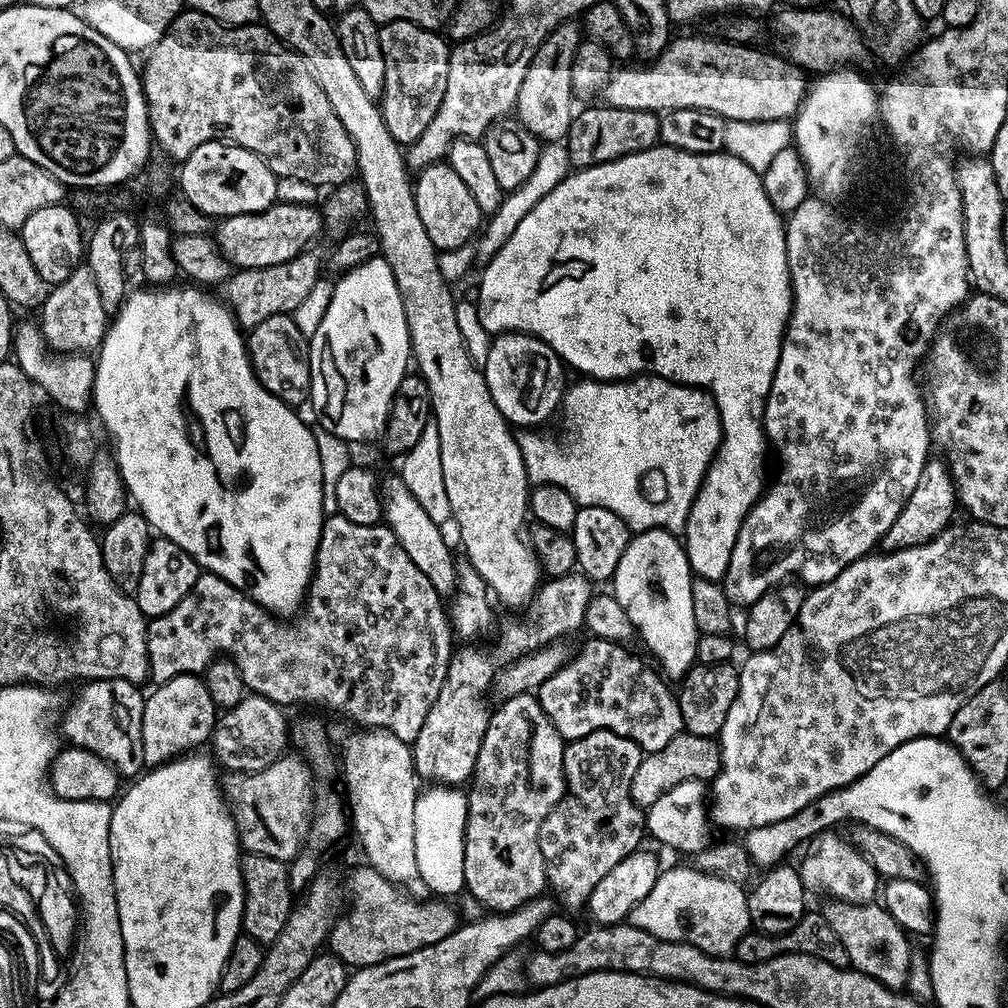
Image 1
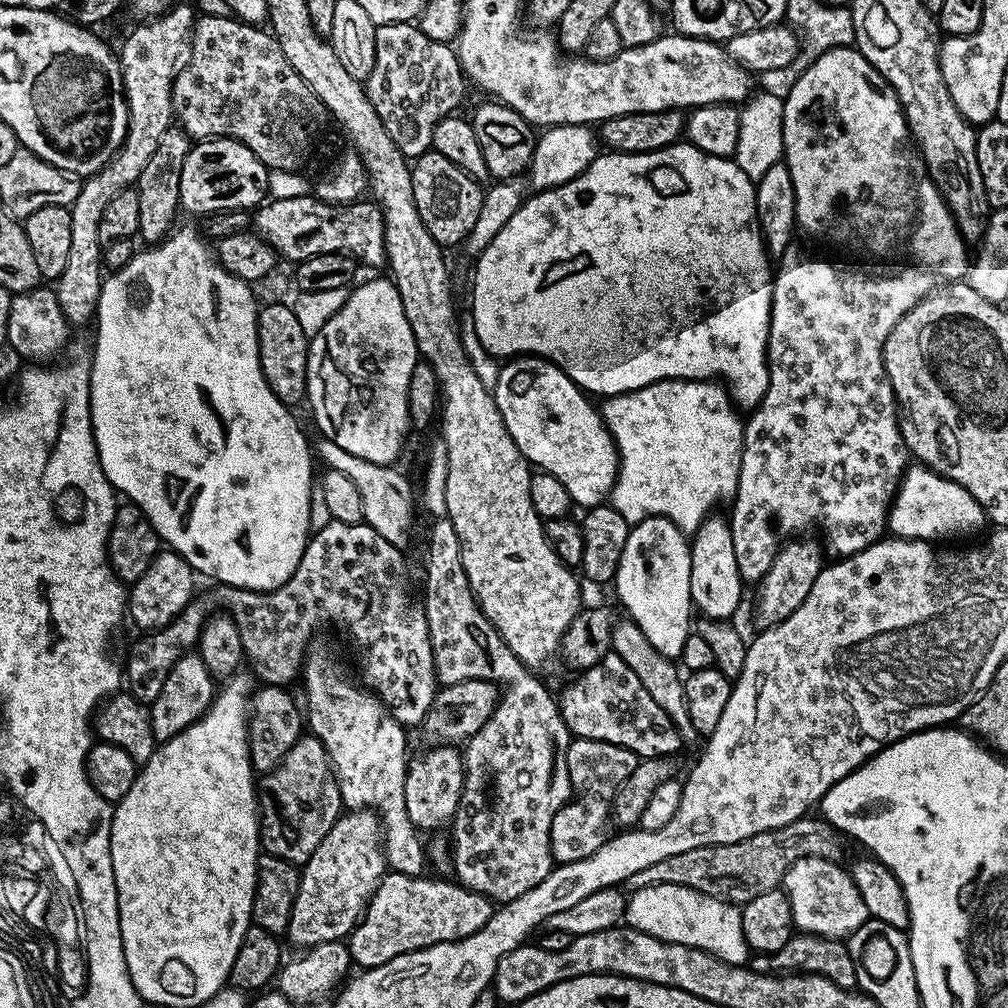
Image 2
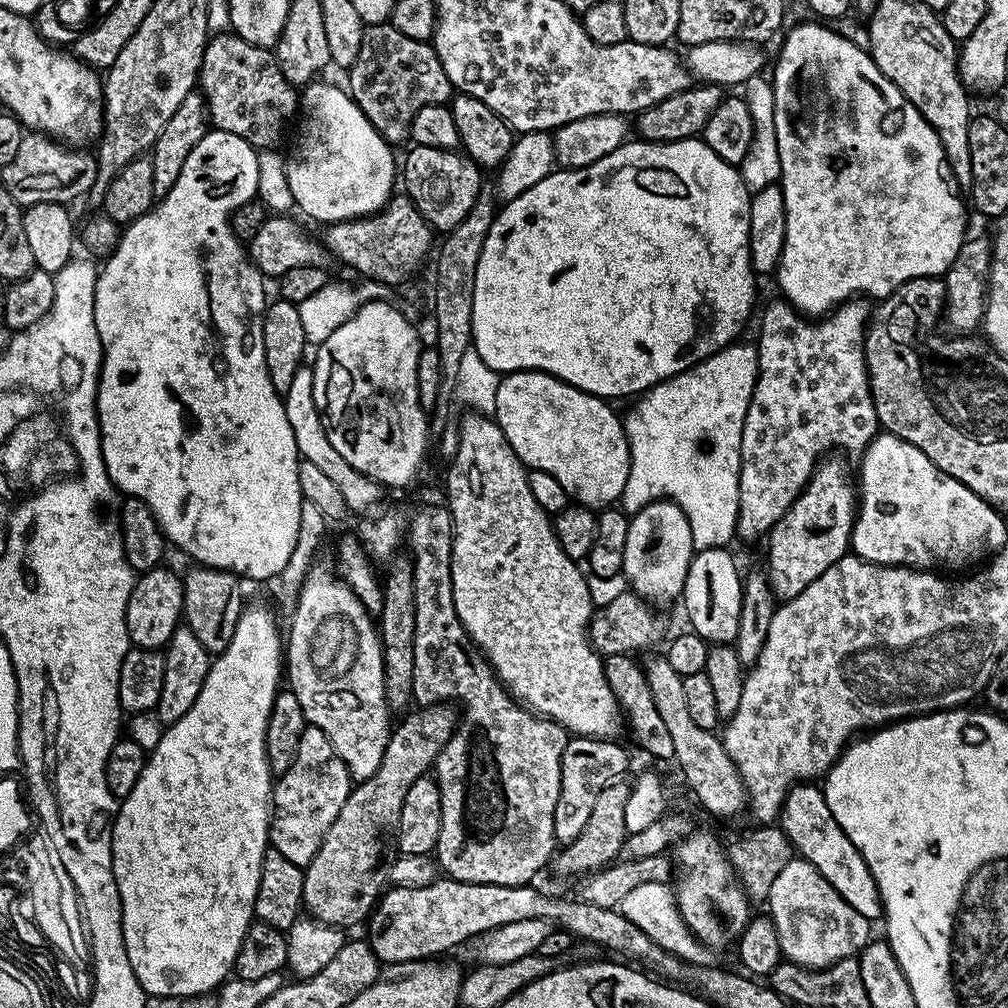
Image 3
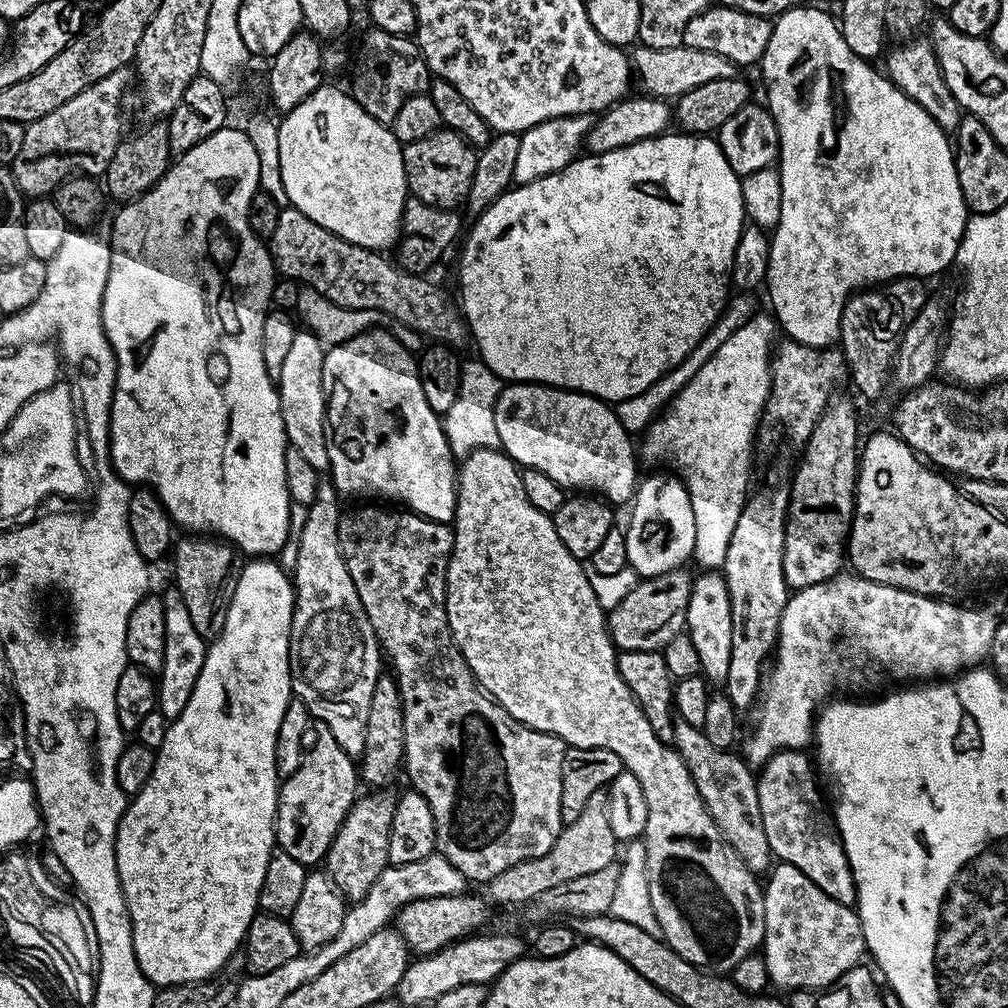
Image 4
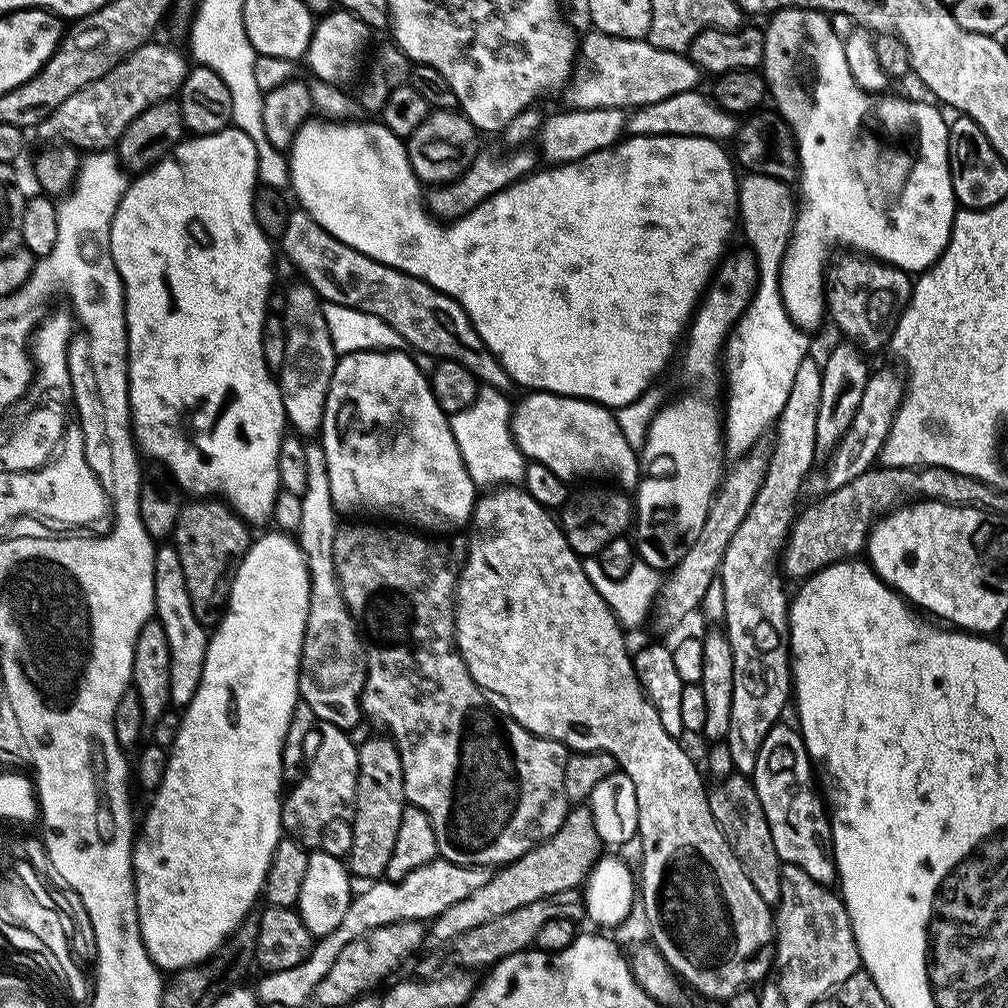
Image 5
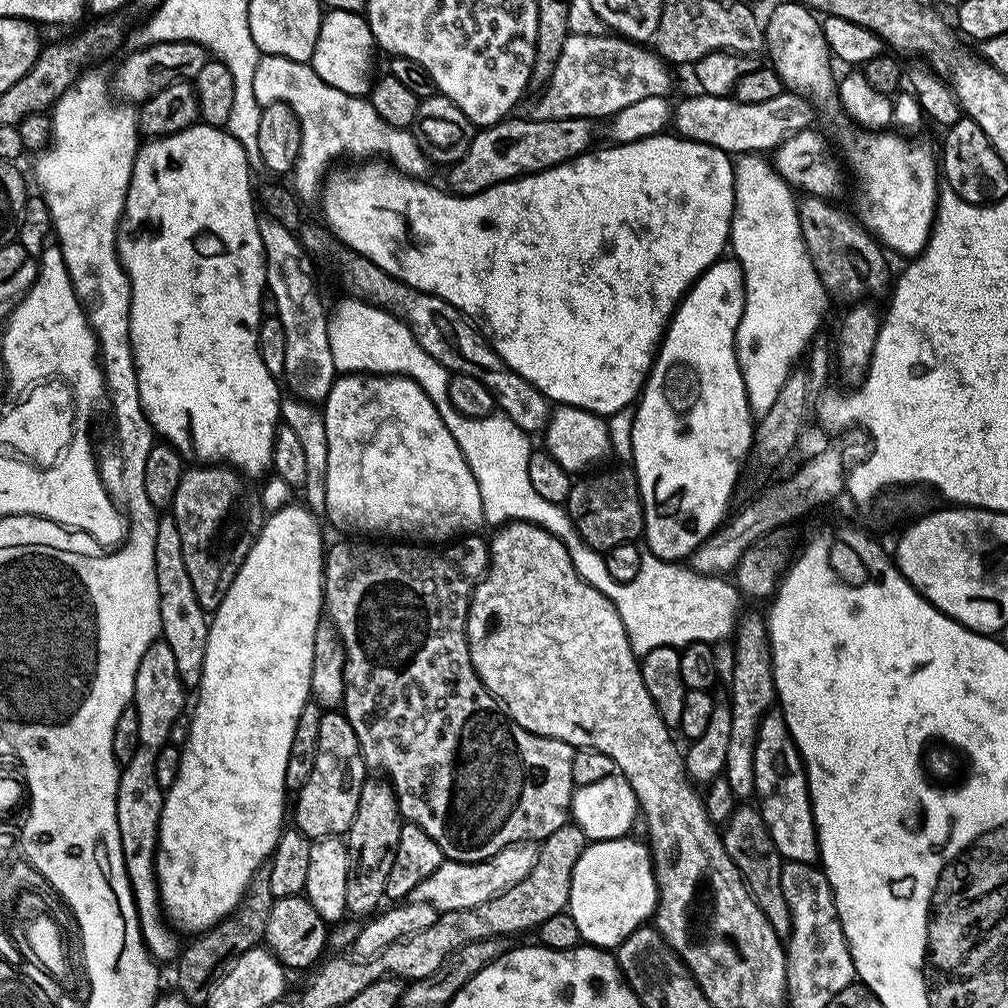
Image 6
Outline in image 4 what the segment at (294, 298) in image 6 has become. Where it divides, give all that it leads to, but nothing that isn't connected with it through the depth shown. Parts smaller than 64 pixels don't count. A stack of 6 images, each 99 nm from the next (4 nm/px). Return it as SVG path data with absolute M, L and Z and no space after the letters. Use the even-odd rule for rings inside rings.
M297 330L294 334L294 343L290 346L289 354L282 366L282 374L278 378L282 426L286 430L288 443L317 470L329 467L328 442L324 435L326 401L322 386L322 362L325 351L325 345L321 344L316 335L307 330Z

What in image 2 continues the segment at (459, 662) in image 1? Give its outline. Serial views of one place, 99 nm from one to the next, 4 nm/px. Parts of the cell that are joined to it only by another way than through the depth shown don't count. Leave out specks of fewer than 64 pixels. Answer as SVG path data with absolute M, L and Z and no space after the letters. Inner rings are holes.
M432 746L425 756L420 756L408 765L404 776L404 797L406 798L406 814L410 814L410 822L421 833L427 834L435 828L449 823L456 815L460 804L460 794L464 789L464 758L461 749L456 746Z

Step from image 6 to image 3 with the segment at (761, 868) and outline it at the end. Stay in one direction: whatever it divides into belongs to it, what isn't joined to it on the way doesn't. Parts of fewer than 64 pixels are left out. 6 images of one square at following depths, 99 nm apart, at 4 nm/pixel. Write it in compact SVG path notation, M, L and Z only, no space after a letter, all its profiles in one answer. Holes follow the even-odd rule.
M660 654L653 658L649 664L643 665L644 676L648 680L650 690L654 694L654 706L658 706L658 715L670 733L674 746L672 760L680 767L684 780L688 783L690 791L696 795L696 800L712 816L721 816L728 820L746 808L746 793L744 783L740 777L740 769L730 758L724 748L724 741L713 730L702 730L690 719L686 697L682 691L684 677L670 666L667 655Z

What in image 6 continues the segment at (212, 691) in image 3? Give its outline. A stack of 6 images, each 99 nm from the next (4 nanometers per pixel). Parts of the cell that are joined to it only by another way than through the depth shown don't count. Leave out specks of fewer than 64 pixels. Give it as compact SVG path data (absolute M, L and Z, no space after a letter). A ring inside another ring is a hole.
M300 502L288 503L271 513L234 582L230 582L222 606L210 616L200 697L196 709L190 712L178 778L164 792L156 843L160 906L181 933L203 934L240 905L248 884L259 868L265 867L286 824L286 758L290 758L298 714L310 703L314 634L324 612L326 543L316 520L317 513Z

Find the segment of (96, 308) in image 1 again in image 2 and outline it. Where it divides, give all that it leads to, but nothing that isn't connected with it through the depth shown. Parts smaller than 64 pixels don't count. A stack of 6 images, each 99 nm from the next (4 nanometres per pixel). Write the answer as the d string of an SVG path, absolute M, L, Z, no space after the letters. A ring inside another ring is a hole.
M191 3L176 4L160 13L158 16L145 19L129 34L118 48L118 59L120 62L120 73L124 83L124 97L128 107L128 129L122 146L112 155L112 161L106 166L98 169L94 175L87 177L81 183L78 190L78 198L68 208L70 214L70 254L66 258L66 270L62 270L60 279L55 281L54 287L58 306L62 308L62 314L66 317L69 325L84 324L96 315L96 303L100 297L100 285L102 283L102 241L98 234L98 222L102 222L102 210L111 200L122 194L122 190L133 187L146 162L149 161L154 150L157 149L158 141L162 134L174 124L174 113L172 111L172 82L176 79L177 72L181 71L182 61L187 57L188 50L192 46L192 26L194 23L194 8Z

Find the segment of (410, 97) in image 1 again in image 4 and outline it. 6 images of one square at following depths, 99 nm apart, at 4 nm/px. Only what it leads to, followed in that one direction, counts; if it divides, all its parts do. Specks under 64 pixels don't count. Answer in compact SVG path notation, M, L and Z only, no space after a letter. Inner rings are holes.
M375 26L369 27L369 29L369 32L361 38L360 49L356 52L356 65L352 68L350 94L362 106L362 110L366 110L366 114L370 114L370 118L374 118L380 124L391 125L394 114L398 114L398 109L402 106L402 102L406 102L406 98L427 93L430 83L428 63L420 53L420 45L416 43L415 39L390 34Z

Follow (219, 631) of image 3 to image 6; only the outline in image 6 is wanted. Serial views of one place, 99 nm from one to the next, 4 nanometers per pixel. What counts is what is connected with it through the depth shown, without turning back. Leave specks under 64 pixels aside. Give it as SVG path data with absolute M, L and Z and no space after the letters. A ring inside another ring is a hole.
M192 466L185 471L182 482L178 482L178 494L174 494L170 515L178 526L178 535L182 537L182 558L190 574L190 583L194 585L198 606L202 606L208 614L222 606L222 598L226 598L230 582L234 582L266 519L261 497L255 491L252 493L247 483L249 481L231 466Z

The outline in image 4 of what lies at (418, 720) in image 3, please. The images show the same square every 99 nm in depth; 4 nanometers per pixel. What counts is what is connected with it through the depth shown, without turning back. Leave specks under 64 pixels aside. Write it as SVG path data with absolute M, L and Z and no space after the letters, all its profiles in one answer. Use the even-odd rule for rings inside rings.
M372 790L367 794L369 796L361 795L352 805L348 817L344 819L342 826L337 830L326 857L326 871L332 877L341 896L348 902L361 900L374 886L374 882L378 882L378 874L382 874L382 870L389 867L388 843L390 842L390 826L396 809L396 796L388 793L388 790Z

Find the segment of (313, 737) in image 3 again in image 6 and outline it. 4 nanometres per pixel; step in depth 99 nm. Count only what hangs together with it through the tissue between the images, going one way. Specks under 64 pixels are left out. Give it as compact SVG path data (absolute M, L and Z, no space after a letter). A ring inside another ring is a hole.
M328 710L322 715L322 726L318 726L318 754L314 762L314 770L299 792L295 793L296 820L295 827L303 836L319 838L321 836L340 836L347 833L354 822L354 814L358 810L358 794L366 779L364 755L358 746L358 734L354 734L354 726L344 717L343 711Z

